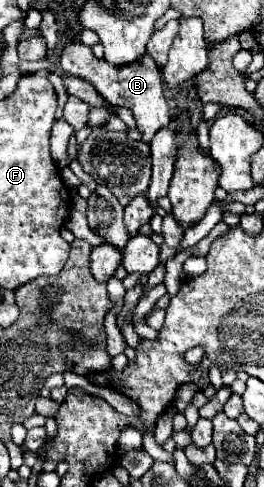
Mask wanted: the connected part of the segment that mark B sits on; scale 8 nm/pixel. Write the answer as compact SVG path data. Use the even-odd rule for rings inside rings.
M72 43L68 45L62 55L60 55L60 69L66 75L72 77L80 77L88 83L92 83L96 87L96 91L112 105L122 105L122 107L130 107L136 119L136 127L138 133L142 135L144 143L150 143L152 137L164 129L164 125L168 125L172 121L170 115L170 107L166 103L164 91L162 91L162 75L158 65L152 61L152 57L146 53L144 57L140 57L138 61L134 61L132 65L122 65L122 67L114 67L110 63L106 63L104 59L96 59L92 49L84 43Z

